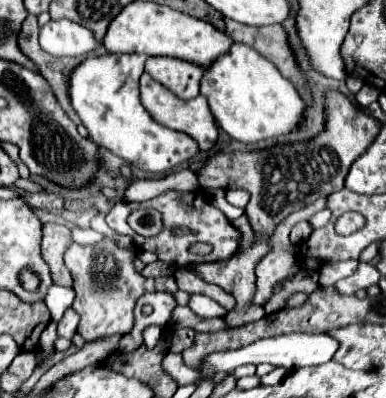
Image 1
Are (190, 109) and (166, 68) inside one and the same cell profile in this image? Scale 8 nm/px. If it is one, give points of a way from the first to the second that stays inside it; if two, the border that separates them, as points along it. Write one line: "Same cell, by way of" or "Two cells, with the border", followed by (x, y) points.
Two cells, with the border (145, 71), (156, 82), (162, 84), (164, 88), (167, 88), (172, 94), (175, 94), (182, 100), (191, 100), (199, 96), (199, 94)

